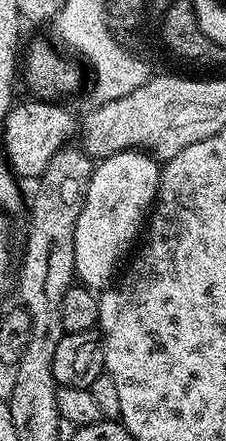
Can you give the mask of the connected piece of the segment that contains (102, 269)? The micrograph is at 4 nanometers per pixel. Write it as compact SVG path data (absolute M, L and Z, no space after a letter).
M139 149L114 153L110 157L99 160L93 166L84 204L78 213L78 225L74 229L74 269L76 279L83 286L89 289L103 289L113 282L122 260L133 250L156 202L156 190L160 184L160 168L161 164L149 152Z

